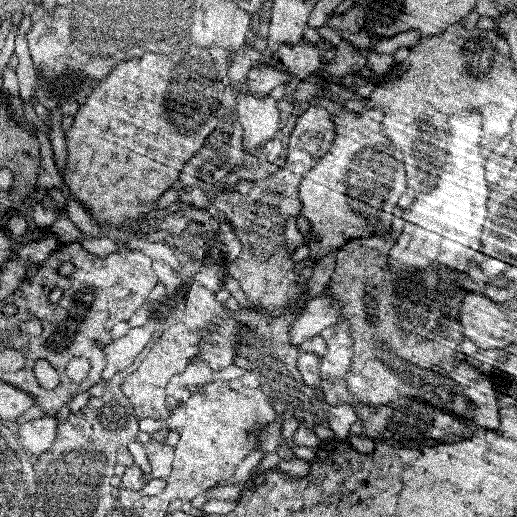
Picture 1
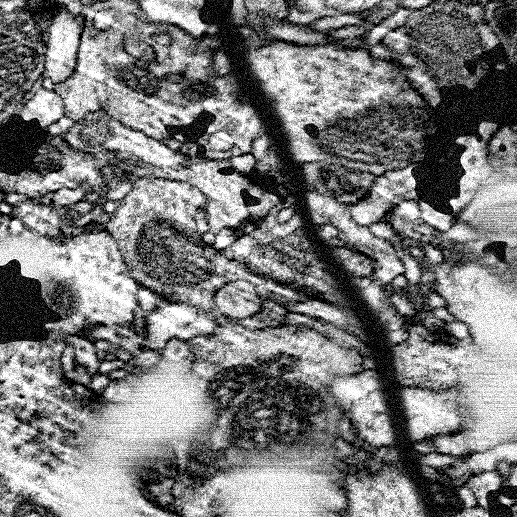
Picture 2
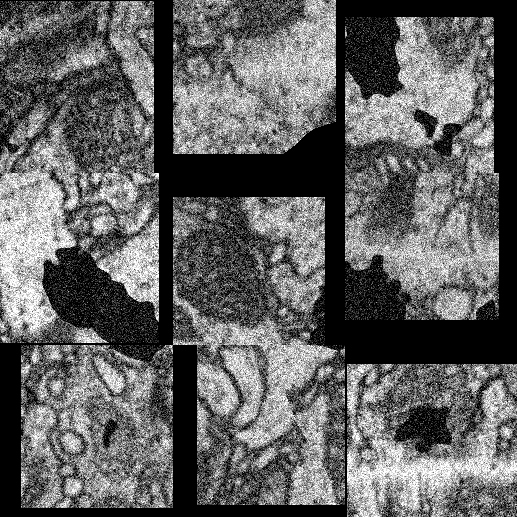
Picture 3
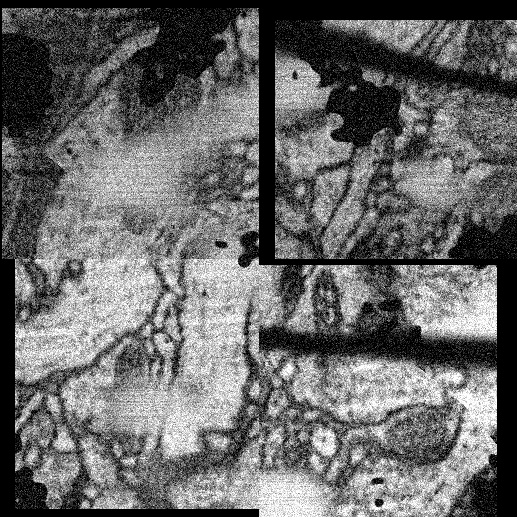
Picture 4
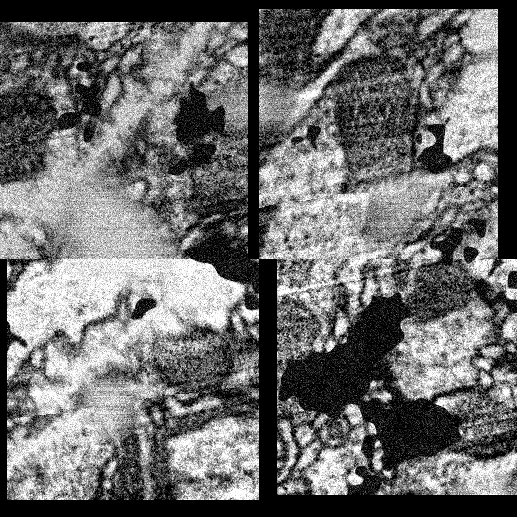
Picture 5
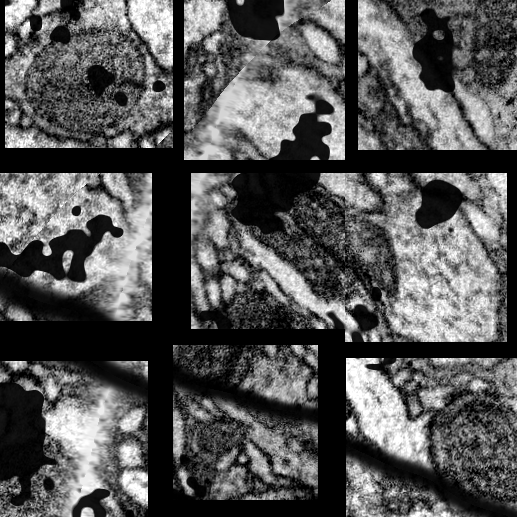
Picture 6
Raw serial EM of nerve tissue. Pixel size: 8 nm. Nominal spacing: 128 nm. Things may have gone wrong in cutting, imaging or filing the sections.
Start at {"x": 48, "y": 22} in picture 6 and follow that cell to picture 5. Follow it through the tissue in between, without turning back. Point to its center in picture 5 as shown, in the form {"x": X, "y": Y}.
{"x": 179, "y": 362}

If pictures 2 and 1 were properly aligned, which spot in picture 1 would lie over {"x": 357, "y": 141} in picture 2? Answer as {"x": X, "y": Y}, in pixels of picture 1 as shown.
{"x": 180, "y": 125}

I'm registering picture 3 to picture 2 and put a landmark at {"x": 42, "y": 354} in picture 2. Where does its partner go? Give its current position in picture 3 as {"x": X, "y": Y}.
{"x": 188, "y": 137}

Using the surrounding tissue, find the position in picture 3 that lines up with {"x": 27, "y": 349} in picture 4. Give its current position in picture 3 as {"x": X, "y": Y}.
{"x": 244, "y": 435}

